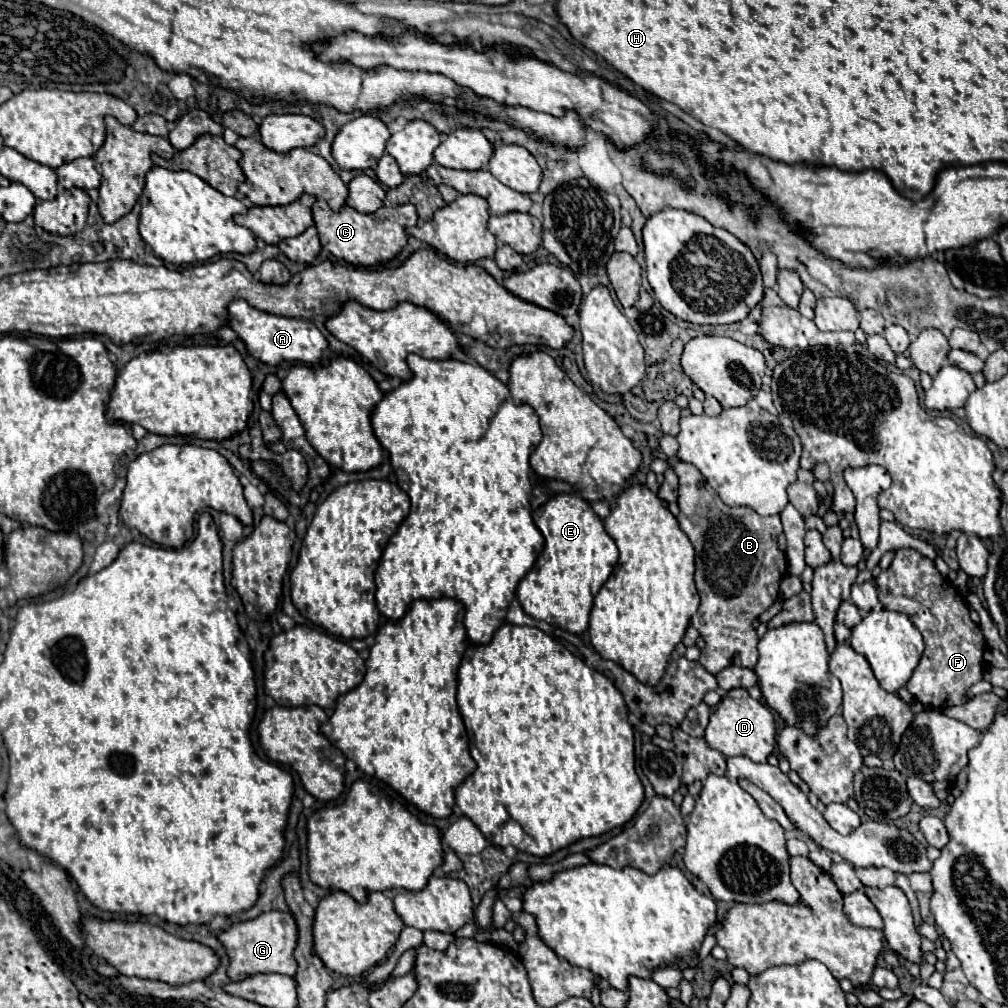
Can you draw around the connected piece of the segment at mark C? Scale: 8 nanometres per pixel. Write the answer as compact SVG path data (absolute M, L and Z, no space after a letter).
M316 200L312 206L312 216L314 226L318 228L322 248L332 252L340 261L360 266L376 266L378 262L394 258L402 250L402 246L408 240L406 226L414 222L416 210L412 204L402 204L394 208L382 206L372 214L358 212L350 206L342 206L340 212L332 212L324 200Z

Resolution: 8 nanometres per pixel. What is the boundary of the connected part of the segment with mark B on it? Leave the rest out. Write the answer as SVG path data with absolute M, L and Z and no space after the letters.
M676 462L672 468L680 478L678 522L696 550L696 588L700 592L702 602L690 622L700 632L700 636L706 640L706 648L702 650L702 656L698 662L708 672L714 672L714 674L718 674L720 670L734 666L734 664L754 668L754 664L758 662L758 652L756 652L758 636L756 636L756 630L752 624L778 598L780 582L788 572L786 556L778 548L778 534L782 532L780 516L778 514L760 516L756 510L752 510L748 506L738 506L738 508L726 506L720 500L720 496L710 488L710 484L704 480L704 476L700 474L698 468L694 468L692 464L686 464L686 462Z

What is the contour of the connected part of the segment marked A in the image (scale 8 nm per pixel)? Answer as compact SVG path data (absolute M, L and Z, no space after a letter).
M234 300L228 306L228 326L240 336L240 340L246 344L246 350L256 360L276 366L280 362L306 362L314 364L320 360L322 352L326 350L328 342L322 336L322 332L310 322L302 318L286 318L268 314L262 310L252 308L246 304L246 300Z

